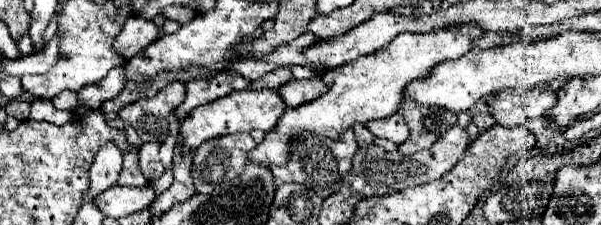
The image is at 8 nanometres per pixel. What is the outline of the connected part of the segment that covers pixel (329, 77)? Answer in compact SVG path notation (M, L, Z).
M474 21L468 25L458 25L456 29L434 29L428 33L400 33L398 37L392 39L392 43L388 43L388 47L364 55L346 65L340 65L338 69L326 71L322 79L330 87L328 93L314 99L312 103L286 109L286 113L276 123L276 129L266 133L266 139L260 145L256 145L252 153L248 153L248 161L264 165L270 163L282 165L288 159L290 141L302 131L314 131L330 139L338 139L354 123L364 125L372 119L384 119L398 113L400 101L404 101L404 85L408 85L408 81L428 77L428 69L432 69L432 65L438 65L440 61L460 59L484 35L486 33Z

